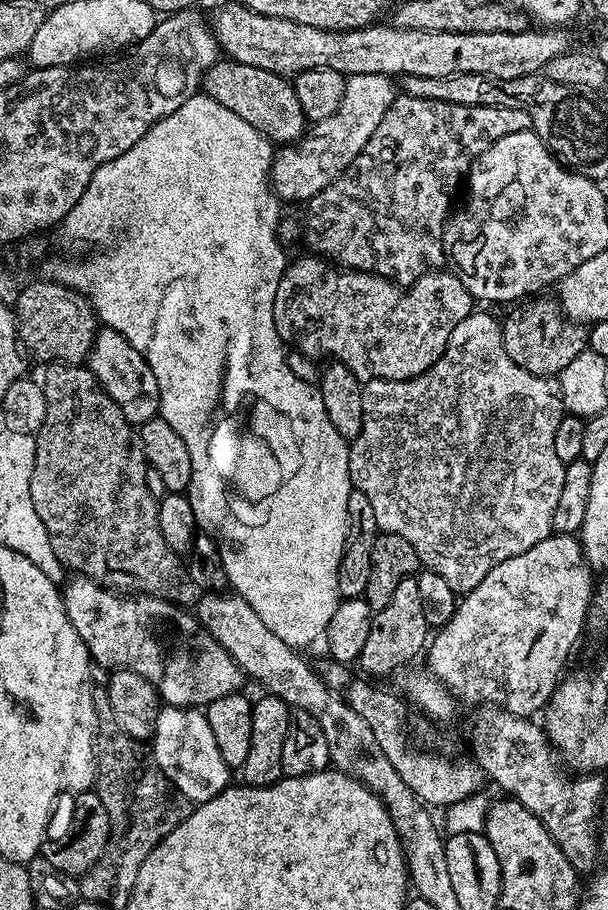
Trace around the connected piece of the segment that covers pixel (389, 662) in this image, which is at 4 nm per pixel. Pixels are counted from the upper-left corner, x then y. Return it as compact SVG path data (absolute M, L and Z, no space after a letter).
M415 576L402 578L402 582L394 589L394 598L382 611L375 613L370 626L370 634L362 645L362 654L358 668L369 672L372 676L388 676L408 664L416 655L425 651L430 640L430 629L426 618L422 615L422 601Z

